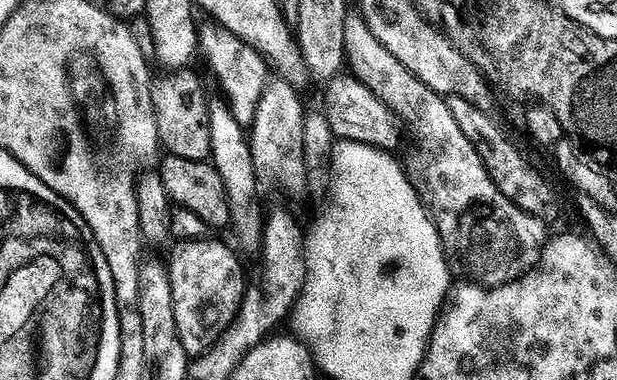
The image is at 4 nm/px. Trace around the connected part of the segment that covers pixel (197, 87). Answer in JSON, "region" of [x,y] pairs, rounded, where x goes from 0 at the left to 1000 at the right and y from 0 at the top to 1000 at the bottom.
{"region":[[[311,184],[285,189],[276,218],[256,216],[248,232],[248,274],[254,279],[254,337],[266,395],[298,418],[337,421],[344,411],[344,350],[339,326],[339,250]]]}

